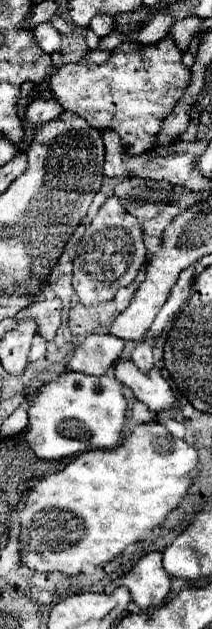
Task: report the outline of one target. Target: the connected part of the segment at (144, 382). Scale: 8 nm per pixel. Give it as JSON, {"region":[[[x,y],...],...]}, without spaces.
{"region":[[[119,359],[113,367],[113,375],[117,377],[117,381],[127,385],[133,395],[143,401],[151,411],[169,409],[175,401],[171,385],[159,375],[157,369],[143,373],[135,367],[131,359]]]}

